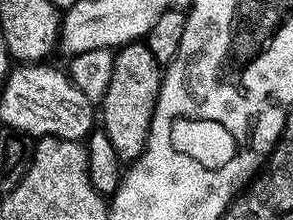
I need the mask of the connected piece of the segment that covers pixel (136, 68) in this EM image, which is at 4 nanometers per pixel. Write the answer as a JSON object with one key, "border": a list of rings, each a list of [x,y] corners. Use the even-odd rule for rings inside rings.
{"border":[[[146,41],[131,42],[120,47],[115,54],[113,77],[99,104],[99,118],[102,129],[111,140],[120,161],[135,161],[144,150],[161,81],[161,66],[149,50]]]}

